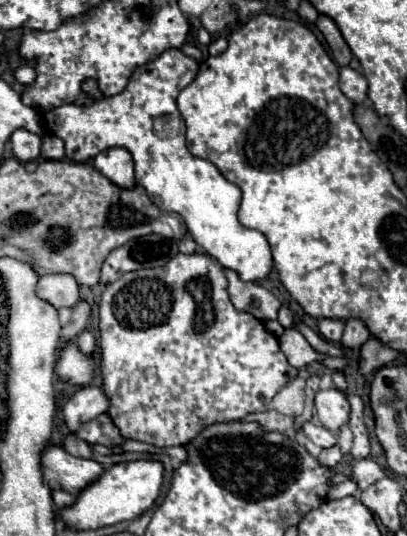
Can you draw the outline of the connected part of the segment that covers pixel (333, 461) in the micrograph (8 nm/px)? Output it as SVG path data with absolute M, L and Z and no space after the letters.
M333 446L333 448L327 448L327 450L321 450L319 452L319 464L329 468L329 470L335 470L337 464L341 462L341 452L339 452L339 446Z

